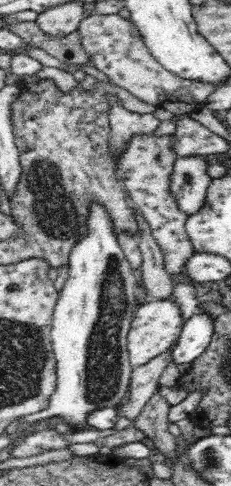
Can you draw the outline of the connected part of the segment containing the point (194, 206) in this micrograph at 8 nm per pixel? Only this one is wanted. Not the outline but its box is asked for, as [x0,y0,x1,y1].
[168,157,212,216]

